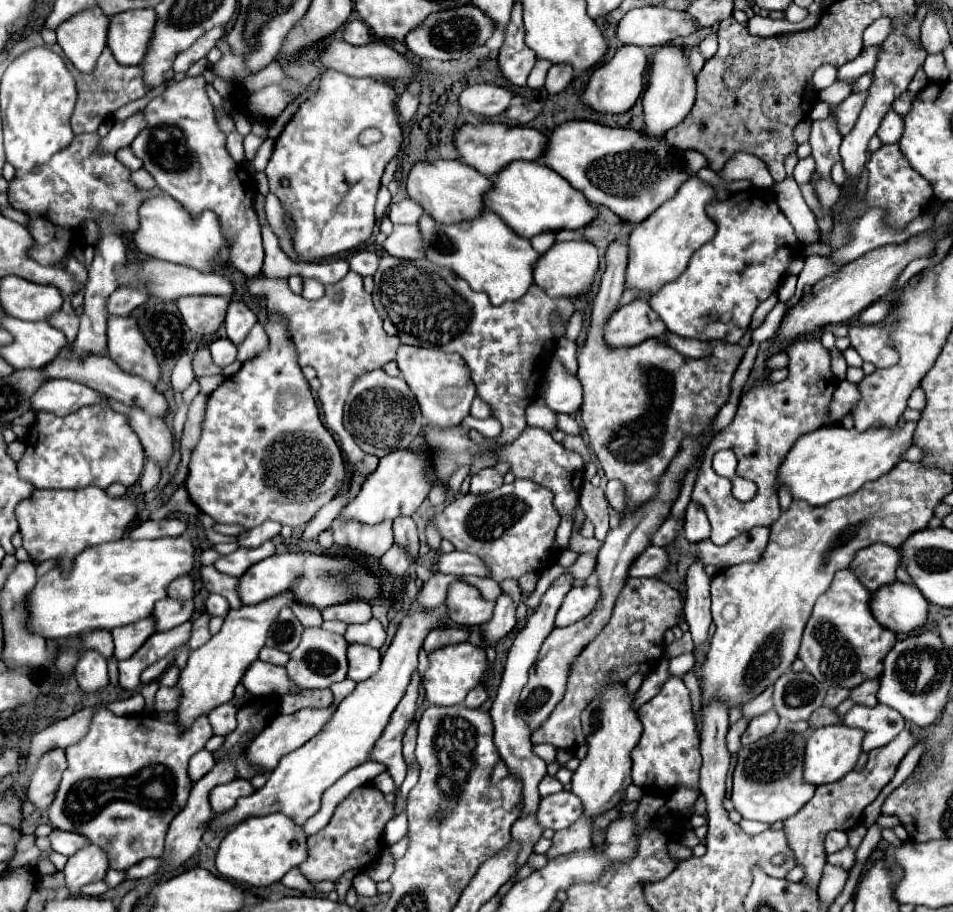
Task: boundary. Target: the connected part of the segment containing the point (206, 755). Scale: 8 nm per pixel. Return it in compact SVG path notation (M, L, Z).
M200 750L198 754L194 754L194 756L190 758L188 774L190 774L190 778L196 782L196 780L200 780L208 770L212 770L214 764L216 764L214 754L208 752L208 750Z

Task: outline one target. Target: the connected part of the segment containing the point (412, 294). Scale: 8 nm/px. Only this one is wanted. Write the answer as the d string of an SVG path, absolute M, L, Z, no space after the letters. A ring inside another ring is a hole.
M382 256L378 274L374 274L372 300L384 320L384 330L398 336L402 344L422 348L432 344L442 352L456 352L464 358L478 396L492 406L494 416L502 422L502 434L495 441L473 430L469 436L492 450L514 442L526 428L524 410L532 402L554 356L548 354L554 344L554 316L568 324L574 314L570 298L550 298L536 284L518 302L494 306L484 292L474 292L450 270L426 258L402 260Z

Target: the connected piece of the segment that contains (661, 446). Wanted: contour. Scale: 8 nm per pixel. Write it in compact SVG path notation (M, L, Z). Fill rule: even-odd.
M612 242L606 250L608 266L594 298L588 340L578 354L578 380L584 388L580 416L588 444L600 460L606 478L622 480L628 496L636 498L636 506L640 506L658 492L656 480L676 456L682 438L702 418L706 426L726 402L730 380L744 356L744 348L740 344L710 340L712 354L692 360L658 338L630 348L614 348L604 342L604 326L624 292L626 260L626 244Z

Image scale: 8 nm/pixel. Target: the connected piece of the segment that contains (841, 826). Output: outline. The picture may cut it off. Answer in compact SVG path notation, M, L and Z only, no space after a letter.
M902 730L890 744L878 748L878 752L876 750L868 752L868 764L862 772L850 772L846 778L842 778L834 784L818 786L814 798L802 810L798 810L794 816L784 820L784 832L790 842L790 848L794 850L798 864L802 864L806 870L806 876L804 876L806 884L816 888L820 882L822 868L826 864L824 836L832 830L850 830L860 822L864 808L870 802L874 802L876 796L880 794L880 790L894 778L900 760L906 756L906 752L914 744L916 744L916 738L910 734L910 730Z

